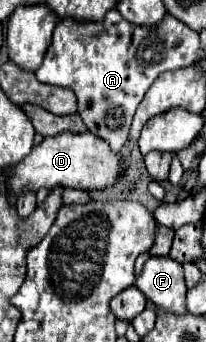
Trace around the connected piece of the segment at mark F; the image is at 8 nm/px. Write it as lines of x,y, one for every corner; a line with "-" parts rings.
151,256
135,286
161,310
173,314
185,314
185,294
187,286
183,280
183,268
171,256

